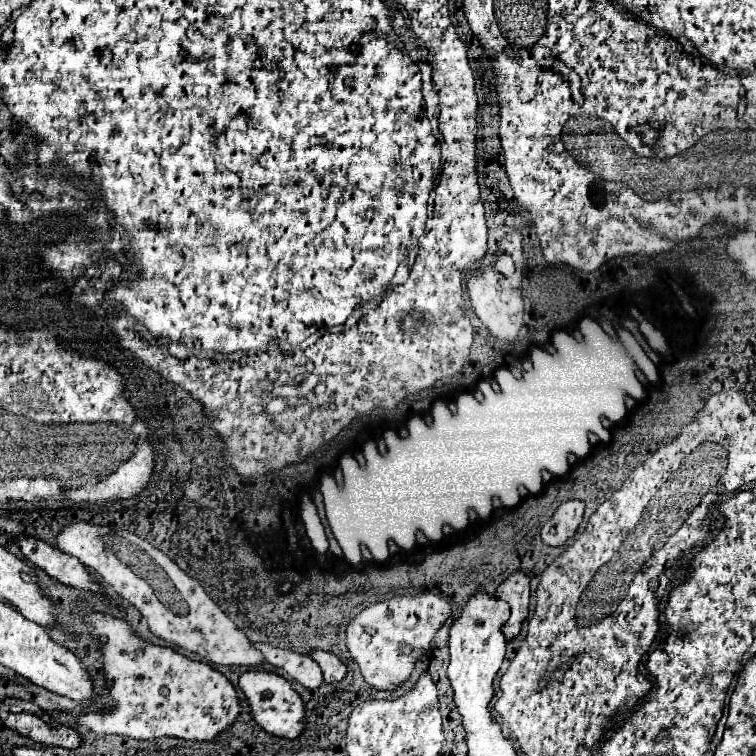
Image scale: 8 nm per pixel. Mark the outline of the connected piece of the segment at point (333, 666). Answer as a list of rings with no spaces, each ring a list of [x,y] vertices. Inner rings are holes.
[[[315,650],[311,654],[311,658],[321,666],[323,676],[325,676],[325,682],[329,682],[329,684],[337,684],[337,682],[341,682],[347,676],[345,664],[335,654],[323,652],[323,650]]]

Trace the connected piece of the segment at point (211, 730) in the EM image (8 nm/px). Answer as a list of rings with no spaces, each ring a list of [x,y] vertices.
[[[97,612],[85,614],[85,624],[91,626],[91,634],[105,636],[107,644],[102,651],[104,674],[107,679],[113,680],[111,696],[115,698],[115,708],[111,712],[87,712],[77,718],[77,724],[81,730],[89,730],[93,734],[119,734],[135,740],[153,740],[161,736],[175,736],[191,742],[213,742],[221,732],[225,732],[241,714],[239,696],[233,688],[233,684],[215,668],[203,662],[195,662],[185,658],[183,654],[165,648],[165,646],[153,646],[143,642],[131,632],[131,626],[123,620],[117,620],[113,616],[103,616]]]

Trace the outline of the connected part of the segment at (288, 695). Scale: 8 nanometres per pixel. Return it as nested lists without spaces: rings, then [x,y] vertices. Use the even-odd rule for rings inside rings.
[[[249,670],[239,678],[239,688],[247,696],[255,722],[269,734],[279,738],[295,740],[305,732],[305,704],[301,696],[291,688],[291,684],[281,678],[279,674],[265,672],[265,670]]]

